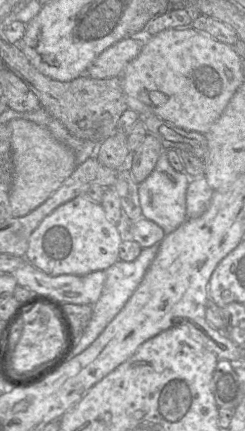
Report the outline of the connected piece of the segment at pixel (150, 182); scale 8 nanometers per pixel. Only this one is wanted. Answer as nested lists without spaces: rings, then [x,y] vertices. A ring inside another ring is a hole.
[[[163,149],[152,173],[139,183],[138,193],[142,218],[159,225],[165,235],[181,226],[186,216],[186,192],[190,177],[185,172],[176,171],[169,163],[167,150]]]

